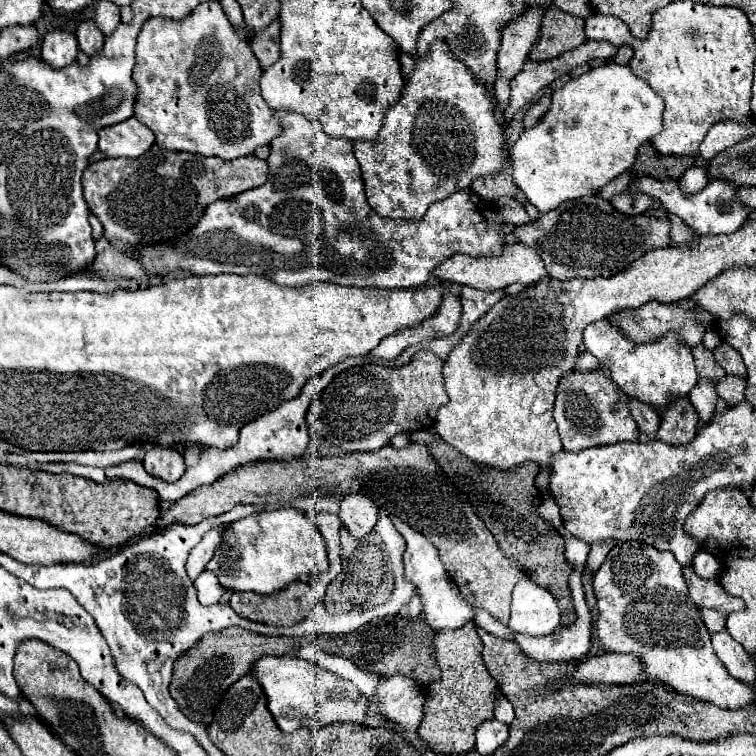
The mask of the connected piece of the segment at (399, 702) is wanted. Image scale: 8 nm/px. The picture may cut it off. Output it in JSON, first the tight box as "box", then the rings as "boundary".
{"box":[376,674,424,732],"boundary":[[[396,674],[380,682],[376,696],[380,702],[380,712],[388,720],[398,724],[406,732],[416,730],[424,710],[422,686],[416,686],[412,678],[404,678],[402,674]]]}

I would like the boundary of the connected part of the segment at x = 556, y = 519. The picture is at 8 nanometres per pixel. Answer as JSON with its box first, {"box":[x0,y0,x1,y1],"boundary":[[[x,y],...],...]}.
{"box":[540,496,562,528],"boundary":[[[548,496],[542,504],[540,504],[540,514],[544,518],[548,518],[548,522],[554,526],[554,528],[560,528],[562,526],[562,518],[560,518],[560,510],[556,506],[556,502]]]}

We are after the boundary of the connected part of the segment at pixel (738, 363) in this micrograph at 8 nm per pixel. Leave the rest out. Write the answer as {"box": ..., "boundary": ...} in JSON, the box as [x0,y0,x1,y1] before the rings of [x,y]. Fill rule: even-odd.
{"box":[712,342,746,378],"boundary":[[[722,342],[712,352],[714,352],[714,358],[716,358],[716,364],[720,364],[726,374],[738,376],[738,378],[746,378],[746,368],[744,368],[742,356],[728,342]]]}

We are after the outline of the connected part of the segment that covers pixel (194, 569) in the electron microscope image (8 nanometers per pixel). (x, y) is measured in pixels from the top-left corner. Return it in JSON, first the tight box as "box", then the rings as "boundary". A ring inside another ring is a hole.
{"box":[186,526,226,580],"boundary":[[[226,526],[212,528],[208,534],[204,534],[202,542],[196,544],[194,550],[190,552],[186,562],[186,572],[192,580],[196,580],[196,576],[204,570],[204,562],[208,562],[208,558],[212,558],[212,554],[216,552],[216,546],[220,546],[220,538],[224,538],[224,530]]]}

